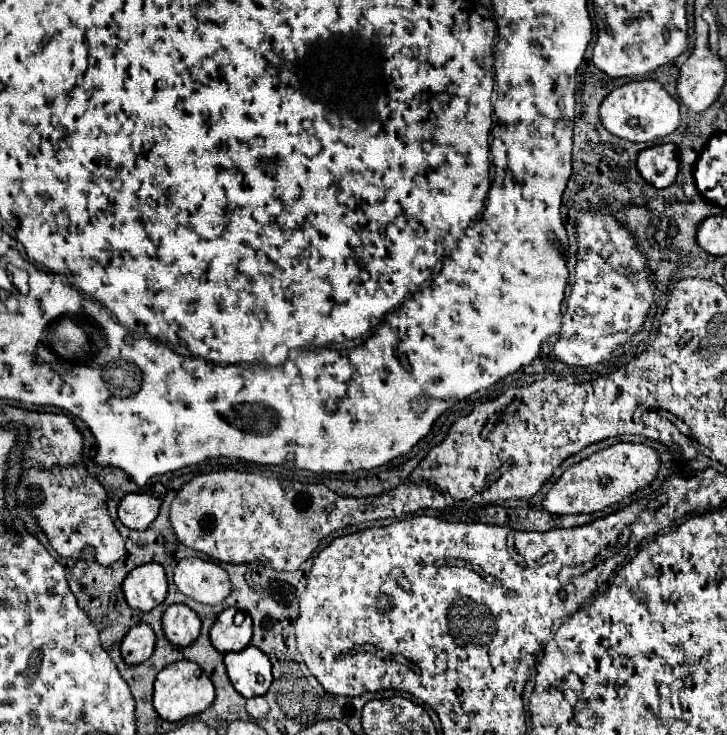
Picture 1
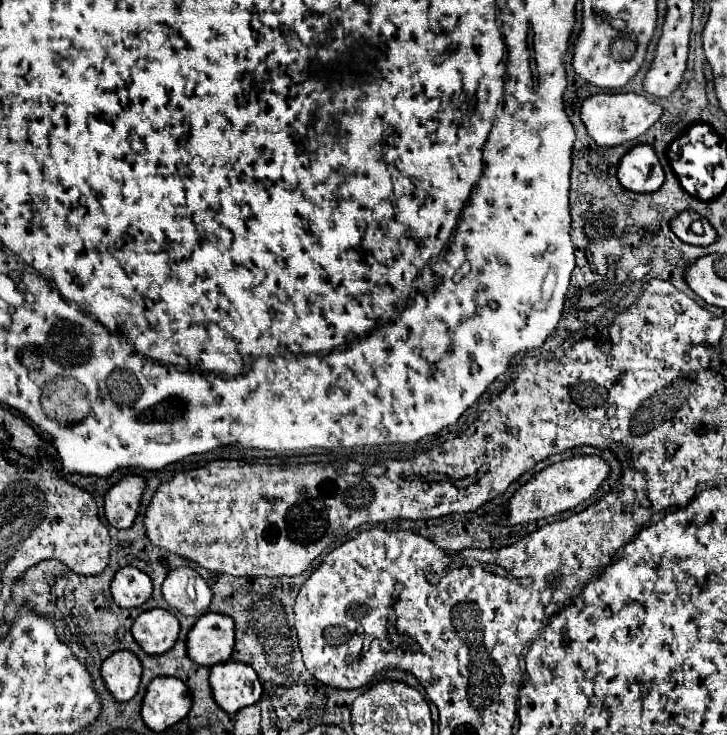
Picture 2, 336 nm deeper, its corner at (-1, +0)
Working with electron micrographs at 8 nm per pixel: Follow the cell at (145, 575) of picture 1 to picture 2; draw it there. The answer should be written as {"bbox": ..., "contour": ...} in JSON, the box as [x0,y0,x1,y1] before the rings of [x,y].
{"bbox":[112,566,152,608],"contour":[[[126,566],[116,572],[112,582],[112,598],[122,608],[142,606],[152,596],[152,578],[134,568]]]}

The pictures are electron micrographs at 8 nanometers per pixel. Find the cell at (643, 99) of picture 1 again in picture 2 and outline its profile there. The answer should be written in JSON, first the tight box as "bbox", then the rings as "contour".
{"bbox":[580,92,662,146],"contour":[[[600,92],[584,100],[580,108],[580,118],[588,128],[588,134],[594,138],[598,146],[618,146],[642,136],[660,116],[662,106],[650,102],[640,94],[622,94],[622,92]]]}

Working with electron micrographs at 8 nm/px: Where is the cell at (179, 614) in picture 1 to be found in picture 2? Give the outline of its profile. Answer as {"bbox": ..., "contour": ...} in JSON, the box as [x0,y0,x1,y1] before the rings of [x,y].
{"bbox":[132,608,180,656],"contour":[[[154,608],[142,612],[136,618],[132,634],[146,654],[156,656],[168,652],[176,644],[180,634],[180,622],[168,610]]]}

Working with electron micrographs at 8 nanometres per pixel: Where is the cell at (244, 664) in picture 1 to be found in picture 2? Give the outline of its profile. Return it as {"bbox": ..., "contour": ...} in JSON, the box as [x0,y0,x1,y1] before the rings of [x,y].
{"bbox":[210,660,262,714],"contour":[[[236,660],[212,666],[210,686],[214,700],[228,714],[236,714],[238,710],[256,704],[262,696],[262,684],[254,668]]]}

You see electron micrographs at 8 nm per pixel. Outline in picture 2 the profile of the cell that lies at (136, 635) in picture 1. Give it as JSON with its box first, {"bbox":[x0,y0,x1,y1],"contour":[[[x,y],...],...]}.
{"bbox":[102,650,142,700],"contour":[[[118,650],[104,660],[102,678],[116,700],[130,700],[140,686],[142,664],[134,652]]]}

